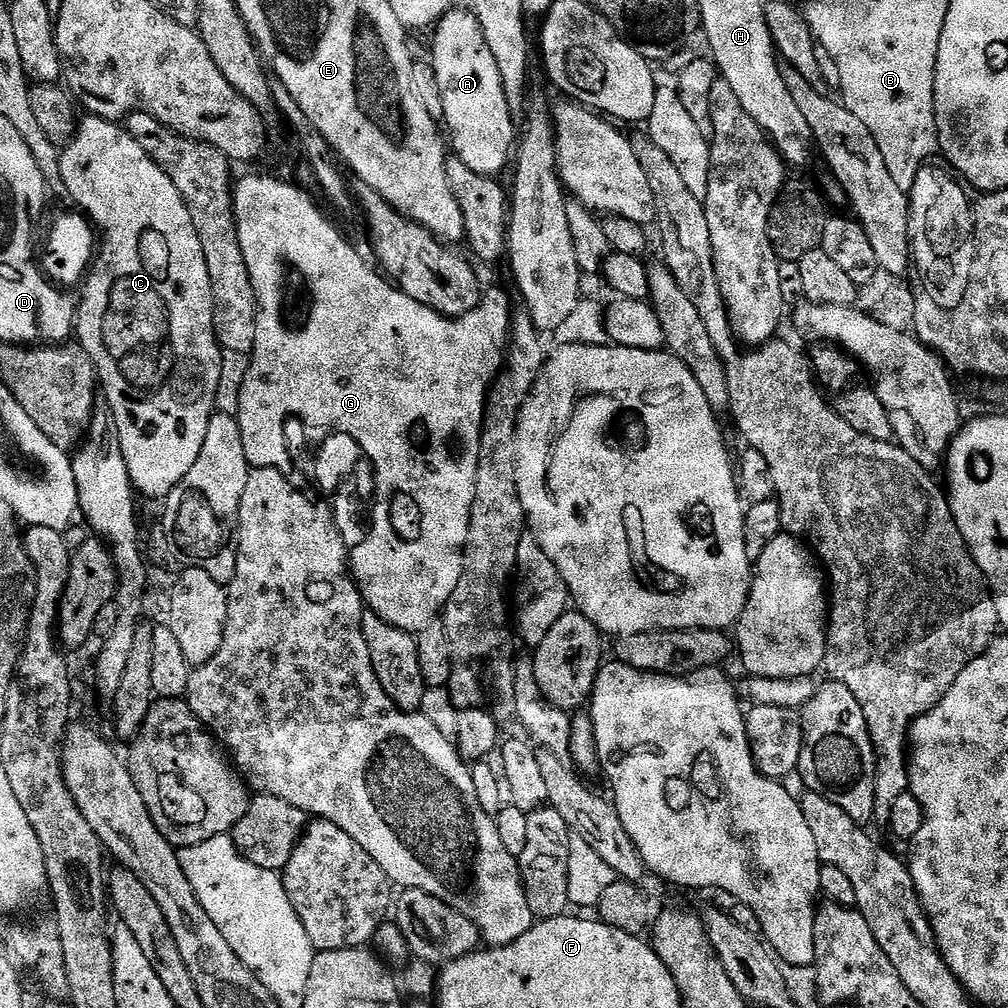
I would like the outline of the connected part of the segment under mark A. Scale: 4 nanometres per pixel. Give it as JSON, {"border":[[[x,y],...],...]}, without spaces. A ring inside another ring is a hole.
{"border":[[[457,6],[451,8],[451,10],[440,19],[439,24],[435,25],[434,33],[435,32],[436,34],[432,42],[430,41],[431,62],[434,66],[434,74],[438,78],[438,90],[442,94],[442,106],[444,107],[443,123],[445,125],[448,124],[449,130],[452,131],[452,140],[450,136],[451,151],[454,153],[455,159],[466,162],[466,166],[470,166],[470,170],[474,170],[483,176],[499,177],[501,175],[500,171],[502,171],[507,164],[509,167],[510,161],[513,159],[514,149],[518,144],[518,124],[513,117],[510,106],[506,102],[506,90],[502,90],[502,74],[498,74],[498,66],[494,63],[494,54],[490,54],[490,46],[486,46],[486,38],[482,35],[482,26],[478,26],[478,18],[471,10],[467,7]]]}

